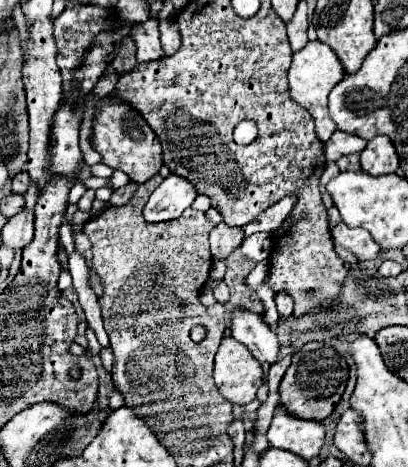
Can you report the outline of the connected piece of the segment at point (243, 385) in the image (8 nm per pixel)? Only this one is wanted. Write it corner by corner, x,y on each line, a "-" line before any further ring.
223,338
221,346
217,350
215,356
215,372
213,372
215,384
219,388
219,392
233,404
249,404
255,400
255,394
259,390
259,386
263,384
263,368
259,362
255,362
255,358
251,358
251,352
237,342
235,338

